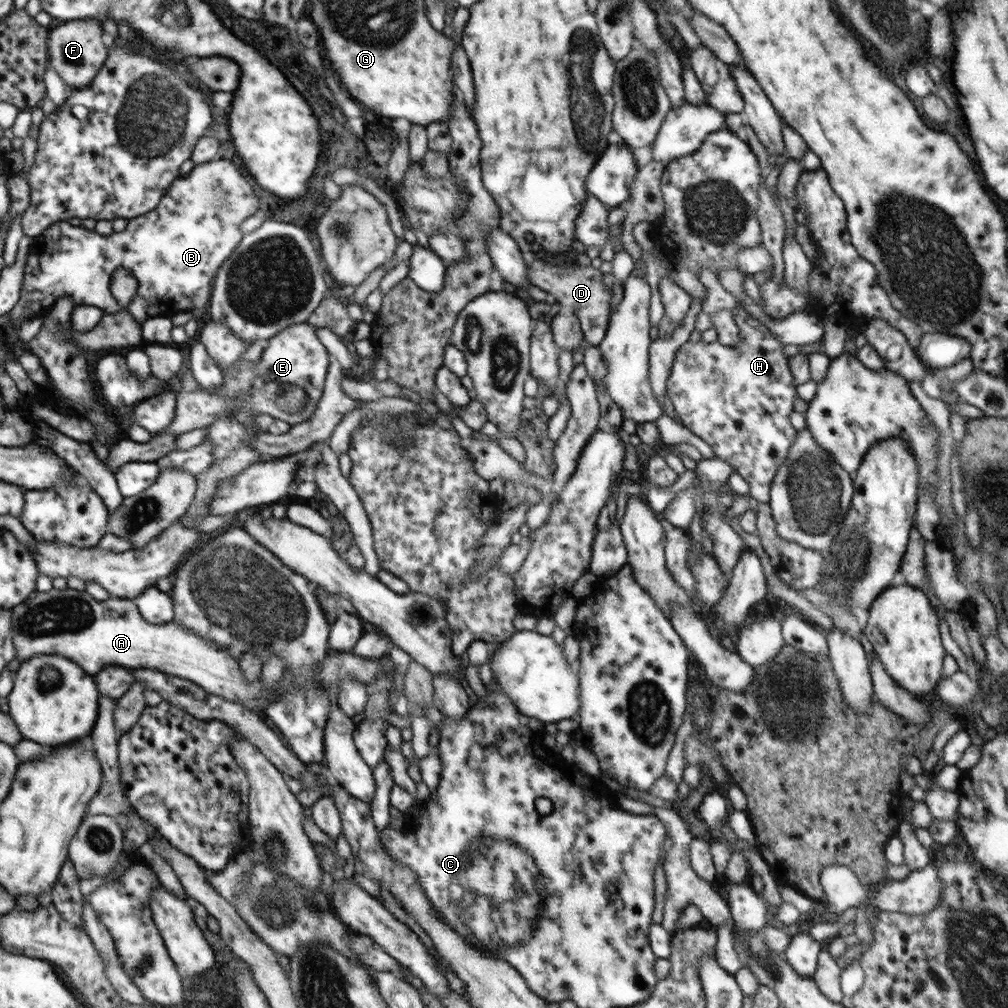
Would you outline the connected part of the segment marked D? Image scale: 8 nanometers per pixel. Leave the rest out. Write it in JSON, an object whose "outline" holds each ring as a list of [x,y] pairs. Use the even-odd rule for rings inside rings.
{"outline":[[[530,256],[526,258],[525,268],[527,268],[526,274],[531,284],[554,295],[554,302],[558,302],[564,311],[576,314],[586,341],[598,347],[606,335],[611,317],[612,290],[603,284],[604,273],[591,266],[582,268],[575,264],[568,267],[551,265]]]}

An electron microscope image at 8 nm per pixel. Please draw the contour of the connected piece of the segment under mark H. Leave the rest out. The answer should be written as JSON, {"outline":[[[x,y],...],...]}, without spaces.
{"outline":[[[738,306],[732,310],[734,315],[734,323],[740,327],[740,343],[734,346],[724,346],[720,342],[704,343],[698,342],[692,344],[686,342],[676,352],[675,360],[670,372],[670,376],[666,381],[667,396],[670,400],[670,404],[674,406],[676,413],[678,414],[680,423],[686,426],[688,430],[691,430],[696,436],[699,436],[712,447],[716,458],[724,460],[726,464],[730,464],[732,468],[750,485],[750,492],[756,500],[759,502],[769,502],[770,500],[770,487],[771,482],[776,476],[778,468],[784,464],[789,453],[791,444],[795,441],[797,430],[792,426],[789,414],[794,412],[794,398],[798,396],[798,388],[793,382],[794,377],[790,373],[790,358],[784,354],[785,346],[776,341],[776,335],[769,330],[769,328],[760,322],[759,319],[752,317],[748,311]]]}

